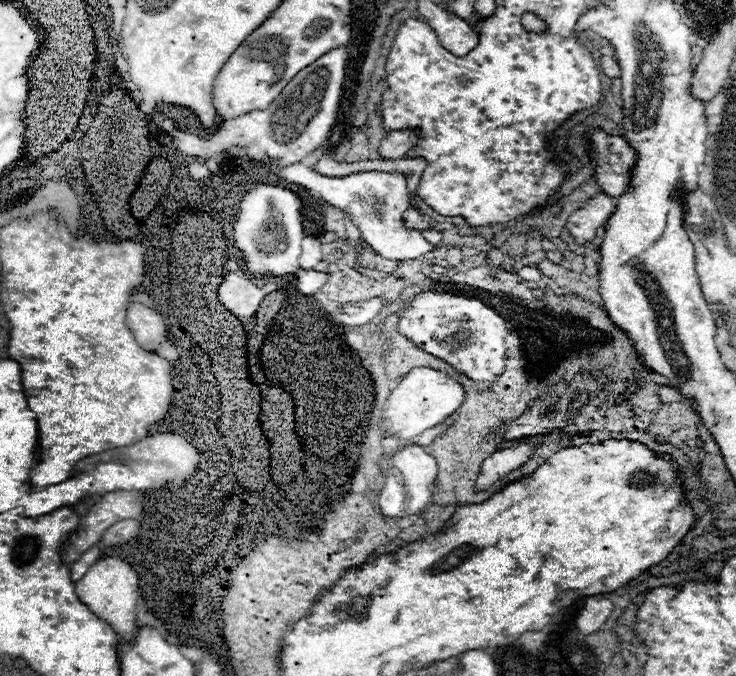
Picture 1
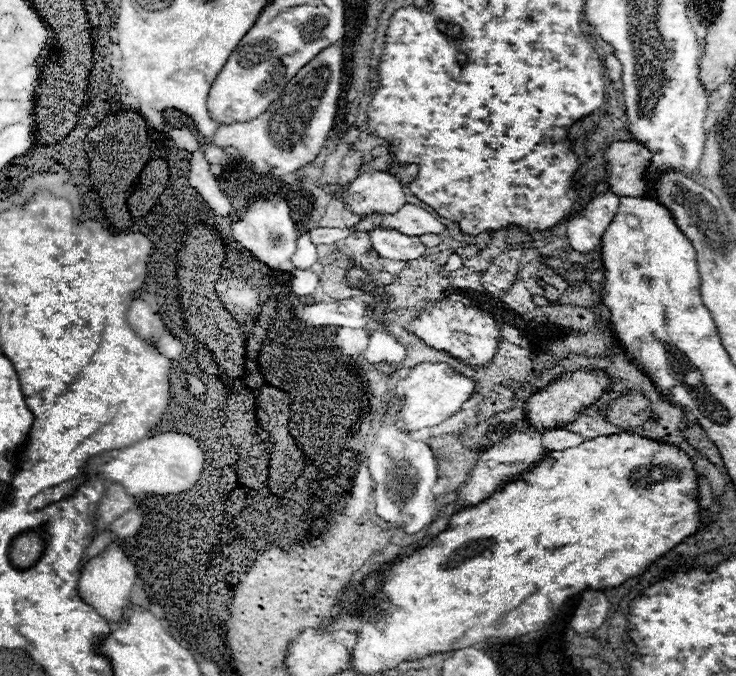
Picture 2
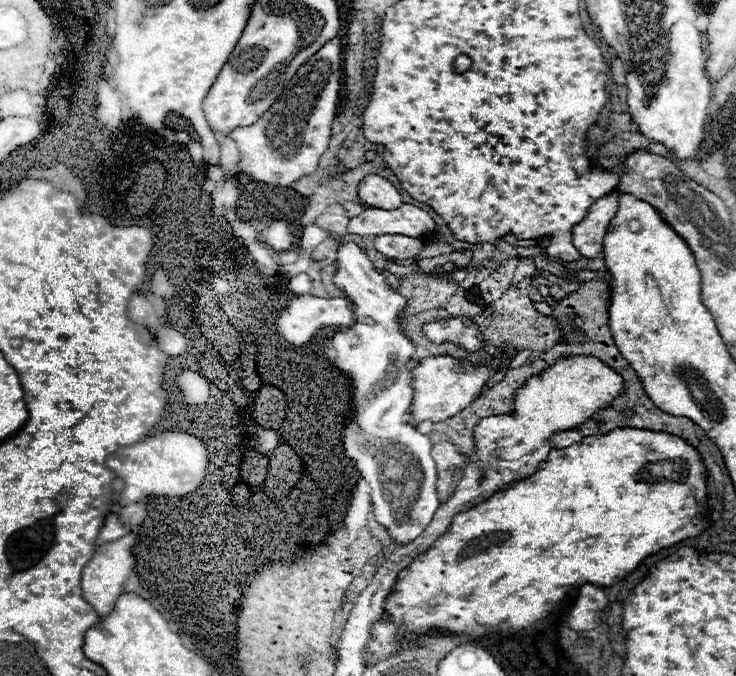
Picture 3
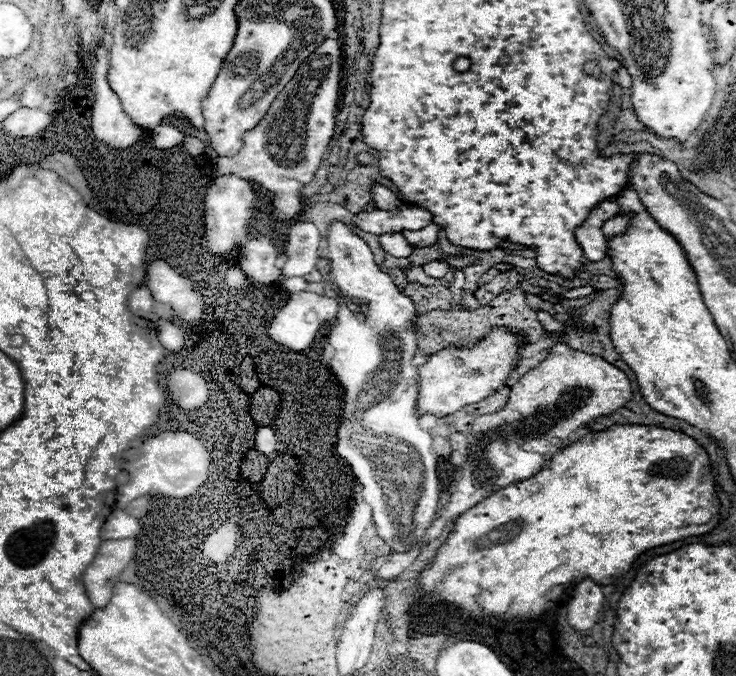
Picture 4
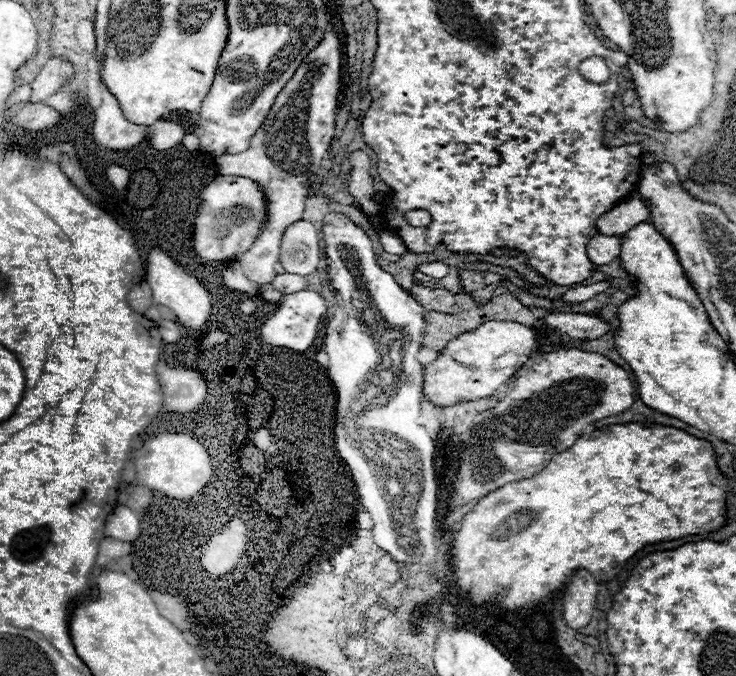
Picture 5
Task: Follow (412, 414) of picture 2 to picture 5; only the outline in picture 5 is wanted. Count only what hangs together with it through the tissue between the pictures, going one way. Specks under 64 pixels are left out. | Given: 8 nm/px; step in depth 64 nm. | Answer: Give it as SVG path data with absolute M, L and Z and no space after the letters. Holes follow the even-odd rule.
M486 322L476 332L452 340L432 364L424 366L424 396L440 408L454 406L458 400L472 402L494 396L528 362L536 342L538 336L528 326L516 322Z

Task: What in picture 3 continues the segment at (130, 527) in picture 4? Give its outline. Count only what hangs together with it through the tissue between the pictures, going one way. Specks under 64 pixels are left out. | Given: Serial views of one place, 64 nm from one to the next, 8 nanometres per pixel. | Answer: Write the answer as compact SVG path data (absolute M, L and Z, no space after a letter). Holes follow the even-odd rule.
M112 514L112 516L106 518L106 522L104 522L104 526L102 526L102 530L100 530L100 534L98 534L96 546L102 546L102 544L106 544L106 542L110 542L110 540L116 540L116 538L122 538L122 536L128 534L128 532L130 532L130 530L124 528L124 526L118 522L118 516Z

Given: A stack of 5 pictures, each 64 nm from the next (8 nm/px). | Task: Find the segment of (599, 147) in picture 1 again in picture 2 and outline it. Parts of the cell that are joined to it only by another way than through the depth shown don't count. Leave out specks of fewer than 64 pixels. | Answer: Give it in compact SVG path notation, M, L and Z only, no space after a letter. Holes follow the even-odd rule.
M612 142L604 150L606 184L616 196L640 196L648 190L644 170L650 162L650 152L636 142Z

